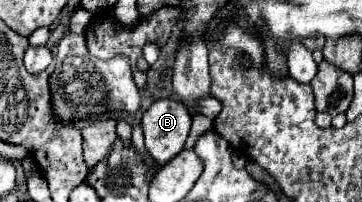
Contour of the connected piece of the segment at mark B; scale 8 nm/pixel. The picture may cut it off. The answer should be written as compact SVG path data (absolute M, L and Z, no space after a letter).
M155 100L143 114L141 126L149 156L163 166L185 148L191 130L191 114L181 102Z

